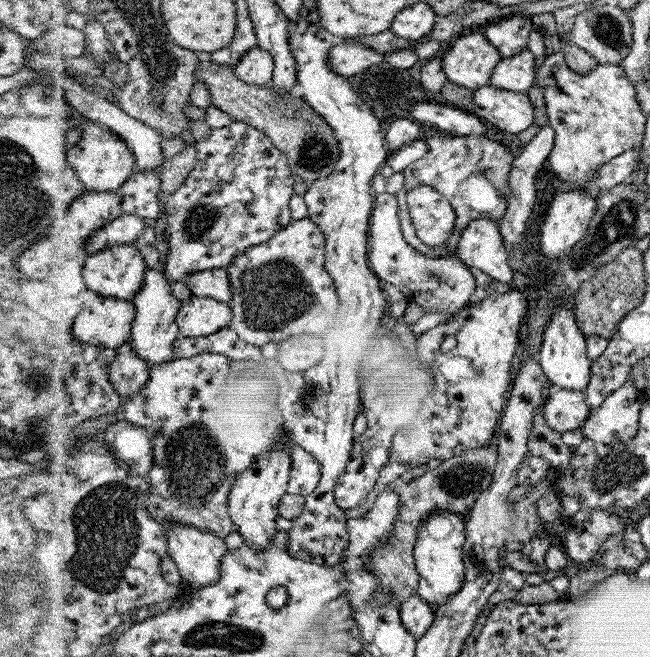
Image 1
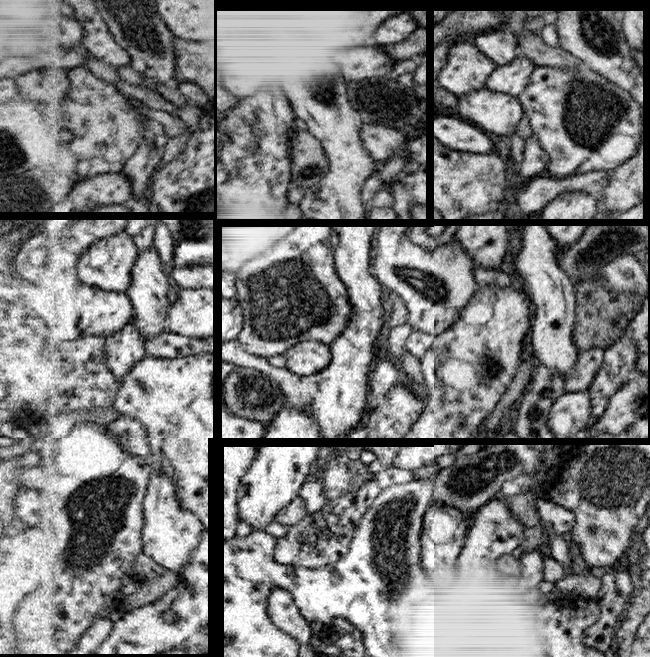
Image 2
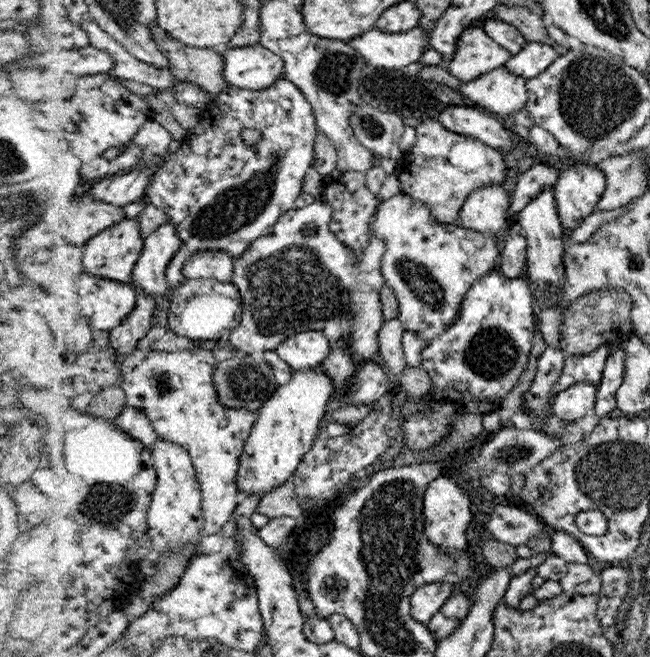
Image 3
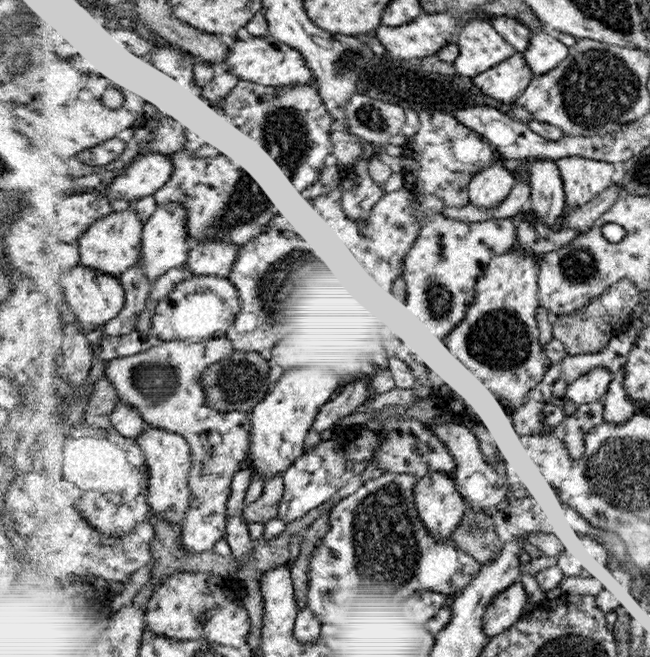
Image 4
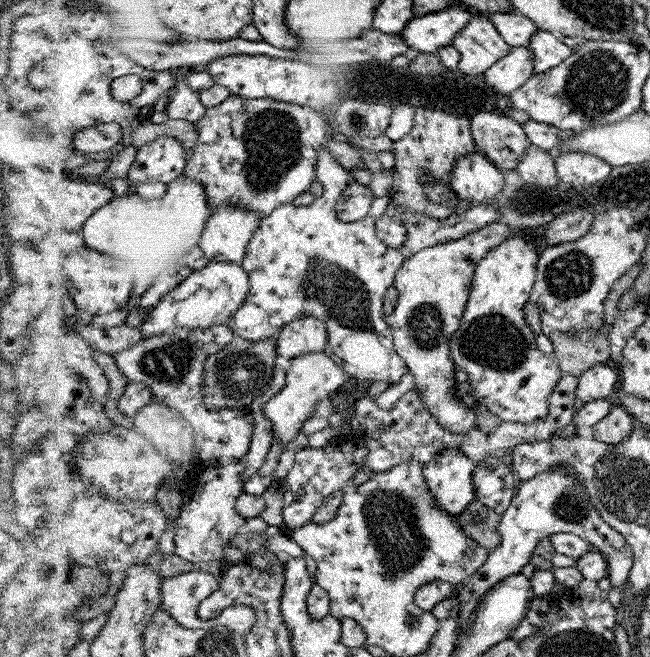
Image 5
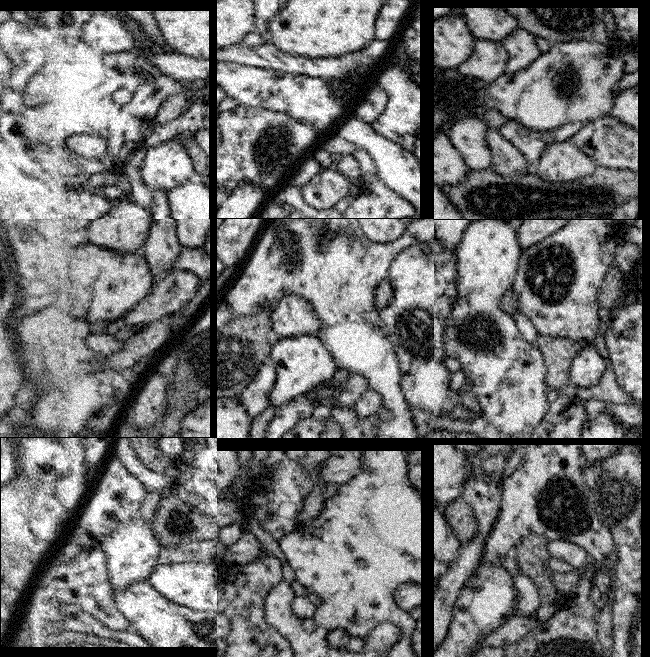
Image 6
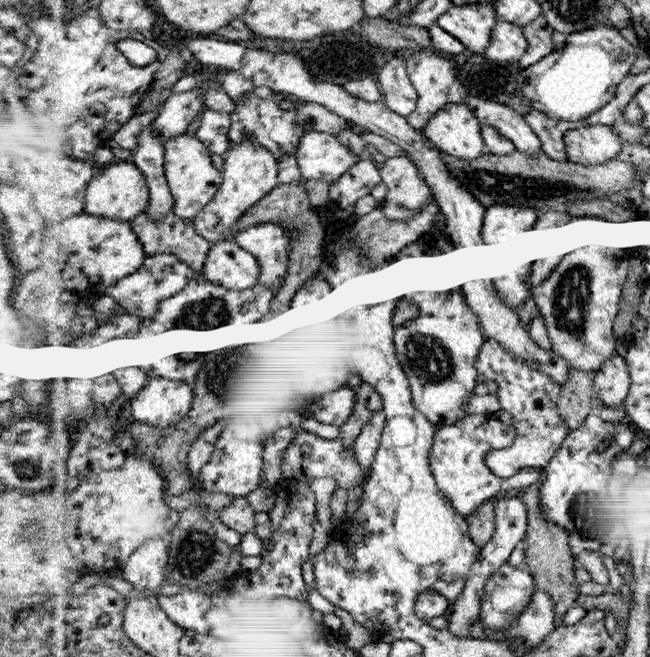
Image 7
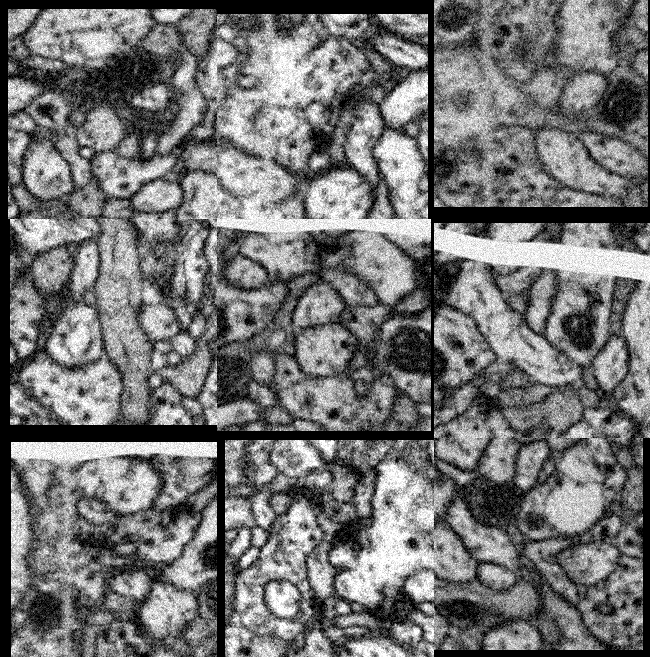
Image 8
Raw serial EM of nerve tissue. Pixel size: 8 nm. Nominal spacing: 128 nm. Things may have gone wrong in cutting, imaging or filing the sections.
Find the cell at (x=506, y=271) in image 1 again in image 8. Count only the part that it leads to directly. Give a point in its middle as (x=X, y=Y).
(x=441, y=550)

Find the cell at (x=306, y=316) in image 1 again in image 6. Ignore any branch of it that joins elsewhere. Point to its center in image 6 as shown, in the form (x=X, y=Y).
(x=378, y=532)

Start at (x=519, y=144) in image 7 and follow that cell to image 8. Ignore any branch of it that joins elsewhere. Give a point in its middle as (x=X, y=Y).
(x=490, y=545)

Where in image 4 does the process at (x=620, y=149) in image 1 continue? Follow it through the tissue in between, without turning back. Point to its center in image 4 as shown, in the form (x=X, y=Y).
(x=601, y=87)

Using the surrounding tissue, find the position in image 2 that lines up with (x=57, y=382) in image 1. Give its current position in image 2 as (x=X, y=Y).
(x=53, y=382)

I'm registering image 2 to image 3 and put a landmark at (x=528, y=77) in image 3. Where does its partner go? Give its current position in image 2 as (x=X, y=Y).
(x=521, y=88)

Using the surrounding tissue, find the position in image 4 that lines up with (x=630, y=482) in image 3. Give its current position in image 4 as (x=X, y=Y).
(x=636, y=476)

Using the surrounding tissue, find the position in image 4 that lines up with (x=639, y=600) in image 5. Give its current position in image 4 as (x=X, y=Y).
(x=642, y=597)

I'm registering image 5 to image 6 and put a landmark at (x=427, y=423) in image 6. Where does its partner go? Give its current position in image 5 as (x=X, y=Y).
(x=436, y=429)

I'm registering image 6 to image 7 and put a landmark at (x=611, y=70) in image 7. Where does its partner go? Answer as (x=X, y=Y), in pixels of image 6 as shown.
(x=591, y=77)

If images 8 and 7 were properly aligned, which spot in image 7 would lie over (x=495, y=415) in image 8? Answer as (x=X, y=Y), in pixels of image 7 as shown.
(x=500, y=416)

